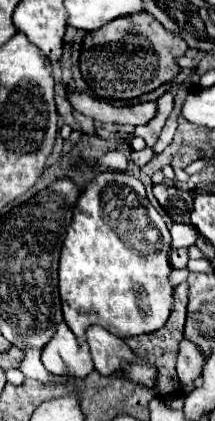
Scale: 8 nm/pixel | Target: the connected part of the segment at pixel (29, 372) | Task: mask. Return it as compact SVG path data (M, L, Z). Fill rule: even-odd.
M24 350L26 356L24 356L24 362L20 364L20 370L26 378L32 378L32 380L38 380L42 384L48 384L48 382L54 382L54 384L66 384L66 378L64 376L54 376L50 374L44 364L40 362L40 352L38 350Z

